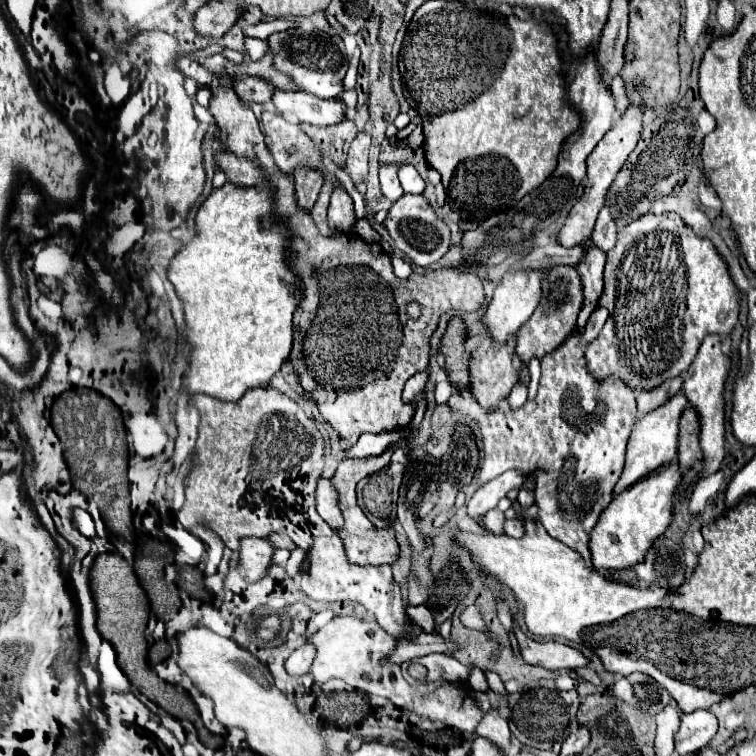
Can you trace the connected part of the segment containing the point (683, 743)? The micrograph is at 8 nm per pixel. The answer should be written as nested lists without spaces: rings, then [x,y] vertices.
[[[699,709],[681,715],[681,727],[675,733],[675,751],[679,755],[691,755],[703,749],[717,733],[717,719],[713,713]]]

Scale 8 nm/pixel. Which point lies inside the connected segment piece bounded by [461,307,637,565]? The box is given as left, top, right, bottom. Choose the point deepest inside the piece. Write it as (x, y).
(571, 440)

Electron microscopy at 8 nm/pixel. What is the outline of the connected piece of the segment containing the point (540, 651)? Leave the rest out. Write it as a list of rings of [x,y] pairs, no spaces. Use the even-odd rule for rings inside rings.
[[[517,631],[517,637],[523,637],[519,639],[519,649],[523,661],[529,665],[537,665],[547,671],[569,671],[587,665],[587,659],[571,645],[559,641],[533,641],[521,631]]]

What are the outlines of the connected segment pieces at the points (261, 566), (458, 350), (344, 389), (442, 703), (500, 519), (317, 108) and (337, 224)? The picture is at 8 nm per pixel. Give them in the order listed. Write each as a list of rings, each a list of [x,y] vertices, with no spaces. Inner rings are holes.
[[[257,537],[241,539],[239,567],[243,579],[247,583],[259,581],[265,575],[267,567],[271,565],[271,555],[273,555],[273,547],[269,539],[257,539]]]
[[[459,317],[449,319],[439,347],[439,353],[445,359],[445,371],[449,375],[449,381],[459,389],[469,387],[469,355],[463,349],[465,331],[465,323]]]
[[[229,83],[213,87],[213,101],[209,111],[217,121],[223,151],[229,151],[243,159],[257,161],[261,167],[265,167],[265,183],[273,193],[273,213],[279,219],[285,219],[285,227],[291,233],[289,245],[285,249],[287,253],[285,263],[303,281],[301,303],[293,315],[293,349],[289,355],[289,363],[295,367],[299,385],[313,397],[323,419],[349,445],[355,445],[363,433],[383,433],[403,429],[413,417],[413,405],[401,401],[403,385],[419,369],[427,367],[429,337],[437,327],[439,315],[453,307],[461,307],[463,311],[475,311],[483,305],[483,285],[479,277],[469,269],[459,267],[459,269],[437,269],[429,275],[413,273],[407,279],[399,279],[393,273],[391,257],[383,251],[379,243],[367,245],[355,233],[323,237],[317,231],[311,215],[297,205],[295,185],[291,177],[275,167],[275,161],[263,141],[263,133],[253,111],[237,99]],[[409,301],[417,301],[423,307],[419,321],[407,319],[405,305]]]
[[[337,617],[337,619],[331,619],[321,631],[317,631],[313,637],[311,637],[311,643],[315,645],[315,661],[309,669],[309,675],[313,677],[313,693],[317,693],[319,689],[323,689],[331,679],[341,679],[347,687],[351,689],[365,689],[367,693],[373,693],[373,695],[379,695],[379,697],[385,697],[389,699],[395,707],[399,709],[409,709],[413,713],[417,713],[419,717],[429,717],[431,721],[443,721],[447,729],[459,733],[461,737],[469,737],[477,731],[483,715],[477,711],[473,699],[469,697],[469,693],[461,687],[461,685],[455,685],[455,683],[433,683],[433,685],[417,685],[417,687],[411,687],[403,675],[401,675],[401,667],[399,665],[379,665],[379,661],[395,647],[395,639],[389,639],[389,635],[375,623],[375,619],[371,617]]]
[[[493,509],[484,516],[482,525],[486,530],[494,534],[503,534],[504,521],[505,516],[503,512],[499,509]]]
[[[273,89],[271,105],[285,117],[293,117],[307,125],[335,125],[345,117],[345,105],[335,99],[315,99],[303,91]]]
[[[337,185],[331,195],[329,203],[329,227],[335,231],[349,231],[355,221],[355,211],[353,211],[353,199],[345,191],[345,187]]]

